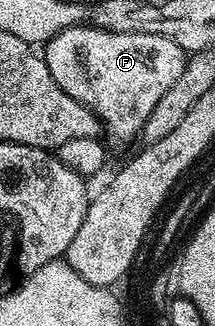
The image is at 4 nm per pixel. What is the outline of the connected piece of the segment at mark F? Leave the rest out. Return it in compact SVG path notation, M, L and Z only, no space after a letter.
M87 22L78 28L61 30L61 34L47 41L41 55L49 66L53 82L57 82L57 86L61 86L69 98L77 98L93 113L112 145L127 144L142 133L149 114L153 114L153 106L157 106L165 90L169 90L169 86L181 78L181 70L186 66L188 57L177 42L169 42L169 38L161 38L161 34L113 34Z

